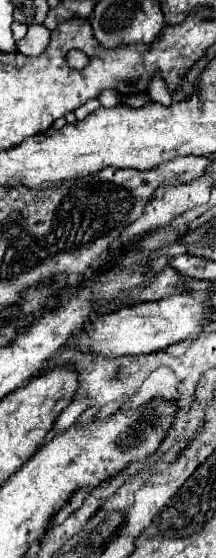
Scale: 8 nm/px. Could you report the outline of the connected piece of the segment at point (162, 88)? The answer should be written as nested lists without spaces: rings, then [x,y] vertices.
[[[155,78],[151,84],[149,84],[149,96],[153,102],[159,102],[163,106],[169,106],[171,104],[171,94],[167,92],[167,86],[163,80]]]

